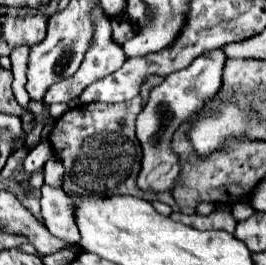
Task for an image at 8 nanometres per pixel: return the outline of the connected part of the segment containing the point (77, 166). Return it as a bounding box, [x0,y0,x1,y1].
[50,94,174,206]

